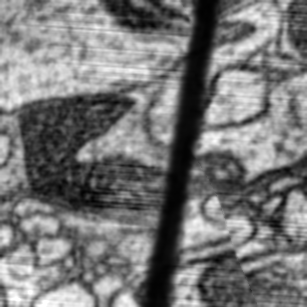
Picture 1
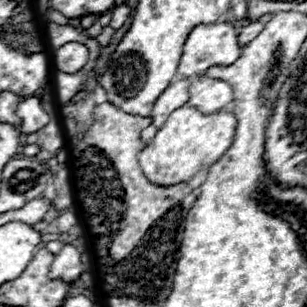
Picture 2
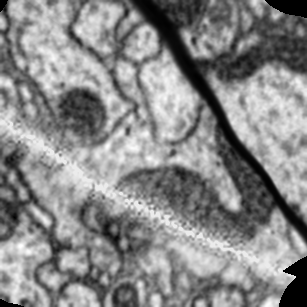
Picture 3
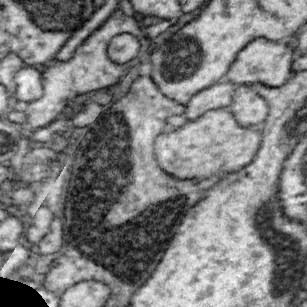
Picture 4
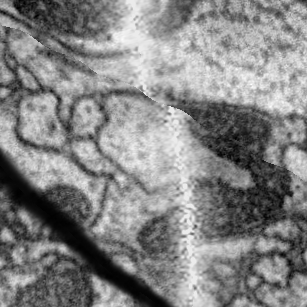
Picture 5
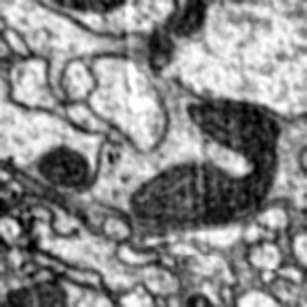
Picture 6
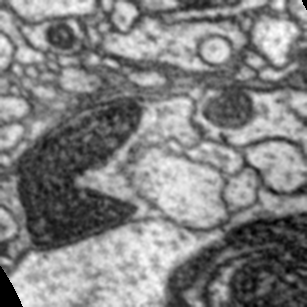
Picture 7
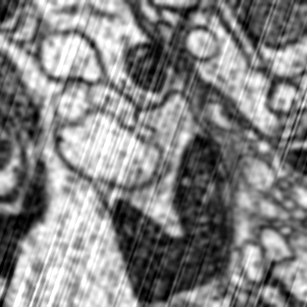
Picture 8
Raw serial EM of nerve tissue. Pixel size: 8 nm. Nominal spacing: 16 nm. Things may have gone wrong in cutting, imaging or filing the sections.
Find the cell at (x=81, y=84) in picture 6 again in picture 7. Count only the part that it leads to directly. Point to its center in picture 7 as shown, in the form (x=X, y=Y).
(x=241, y=188)

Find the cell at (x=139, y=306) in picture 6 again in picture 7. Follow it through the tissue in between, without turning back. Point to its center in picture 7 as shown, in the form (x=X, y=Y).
(x=125, y=12)

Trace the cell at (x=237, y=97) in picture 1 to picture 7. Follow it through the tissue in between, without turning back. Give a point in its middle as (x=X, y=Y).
(x=282, y=168)

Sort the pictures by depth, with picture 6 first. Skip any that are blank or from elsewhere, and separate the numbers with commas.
6, 3, 5, 2, 4, 1, 8, 7

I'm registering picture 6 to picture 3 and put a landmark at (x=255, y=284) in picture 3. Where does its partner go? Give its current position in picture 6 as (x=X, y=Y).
(x=277, y=232)

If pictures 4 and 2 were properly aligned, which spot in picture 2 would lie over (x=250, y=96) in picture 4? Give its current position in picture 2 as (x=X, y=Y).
(x=207, y=84)

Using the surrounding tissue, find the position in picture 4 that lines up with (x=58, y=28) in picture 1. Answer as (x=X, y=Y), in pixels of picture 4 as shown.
(x=230, y=275)

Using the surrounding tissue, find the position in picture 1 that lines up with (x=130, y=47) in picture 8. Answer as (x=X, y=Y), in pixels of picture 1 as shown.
(x=241, y=159)

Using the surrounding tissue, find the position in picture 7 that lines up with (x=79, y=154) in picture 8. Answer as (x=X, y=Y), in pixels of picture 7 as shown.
(x=196, y=214)

